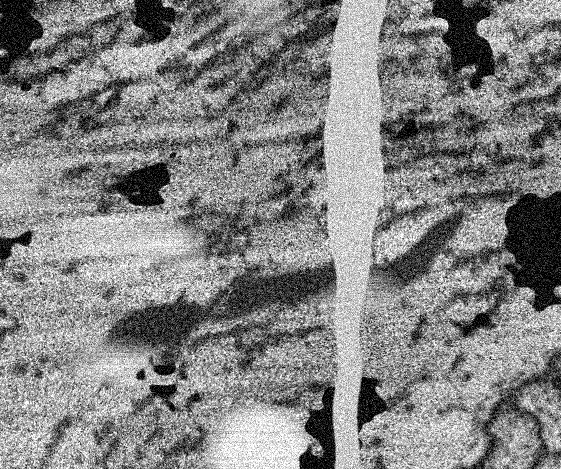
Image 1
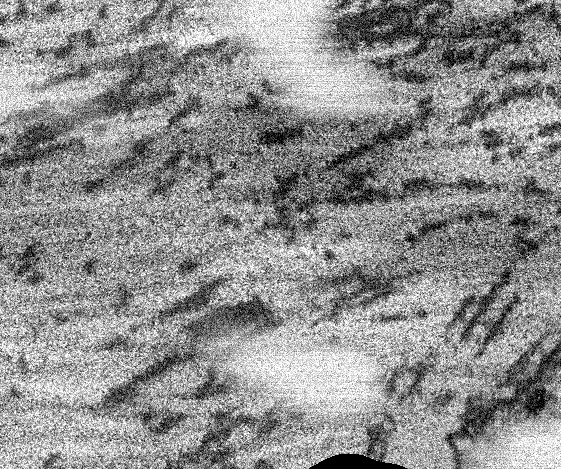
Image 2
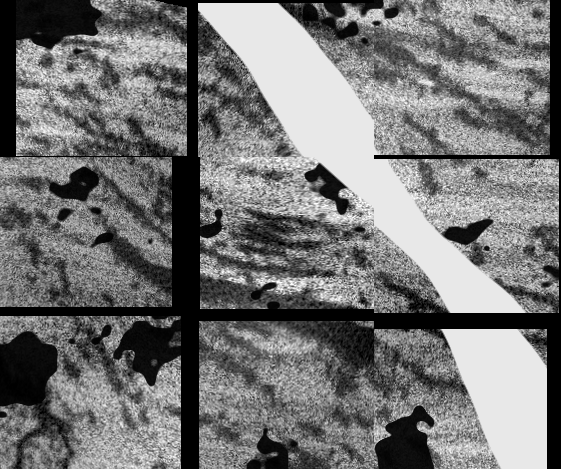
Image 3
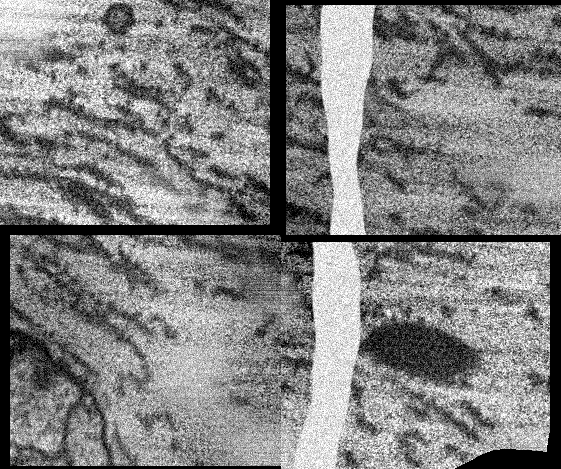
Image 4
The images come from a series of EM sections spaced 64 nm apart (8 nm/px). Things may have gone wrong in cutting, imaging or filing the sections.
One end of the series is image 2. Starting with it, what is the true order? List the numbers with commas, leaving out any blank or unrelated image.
2, 3, 1, 4

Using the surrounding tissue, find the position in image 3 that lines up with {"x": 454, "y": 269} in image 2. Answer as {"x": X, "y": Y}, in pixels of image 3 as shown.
{"x": 86, "y": 263}

